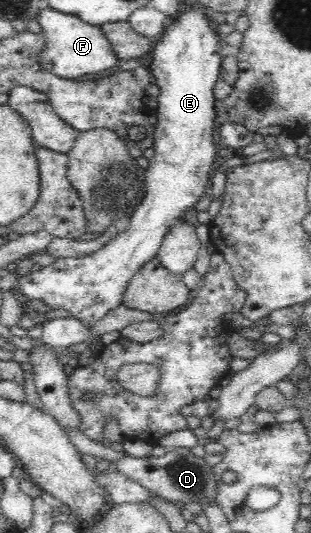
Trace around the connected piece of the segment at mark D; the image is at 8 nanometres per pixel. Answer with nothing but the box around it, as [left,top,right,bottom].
[110,450,222,509]

